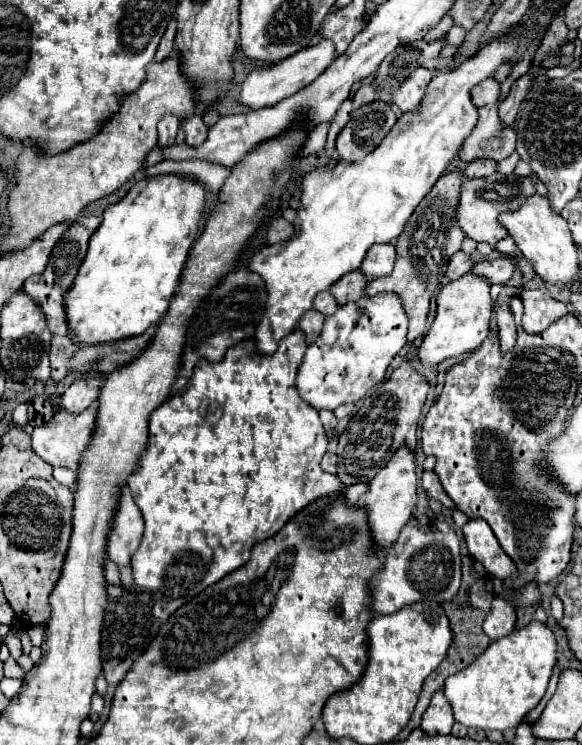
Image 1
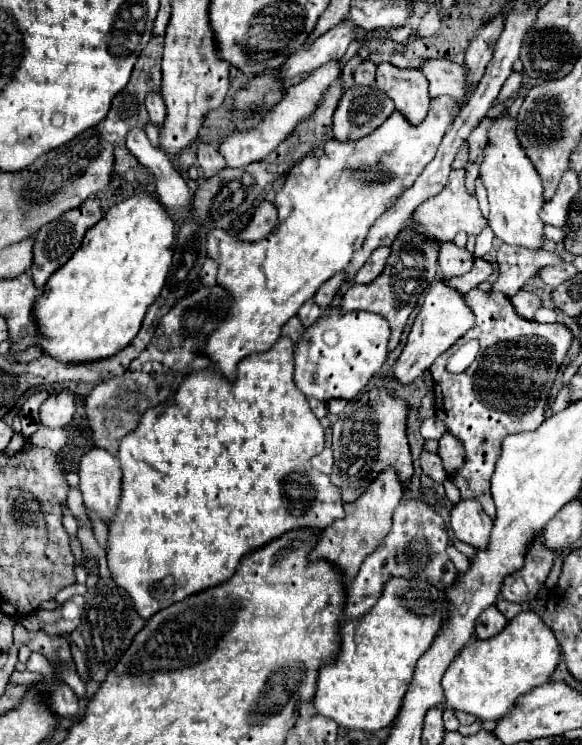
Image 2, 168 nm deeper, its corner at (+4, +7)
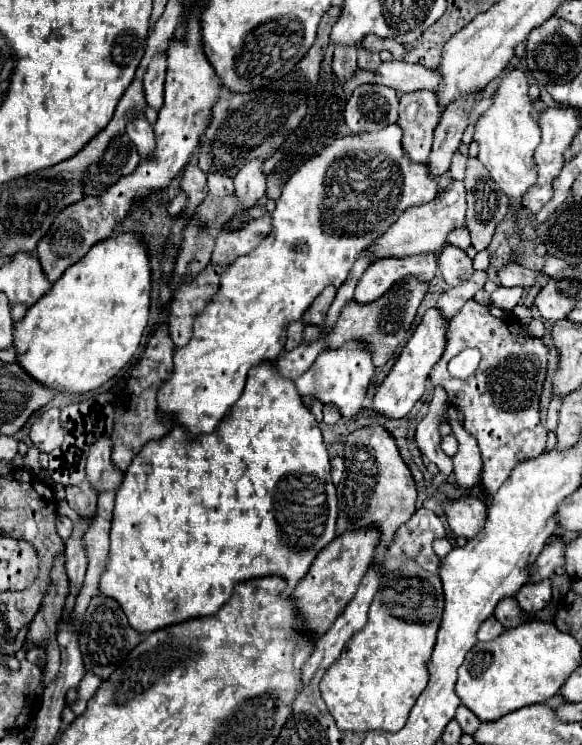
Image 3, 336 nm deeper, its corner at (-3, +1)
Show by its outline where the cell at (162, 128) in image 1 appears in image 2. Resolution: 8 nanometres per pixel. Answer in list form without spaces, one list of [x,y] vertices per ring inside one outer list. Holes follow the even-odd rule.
[[[151,92],[145,100],[145,106],[147,106],[147,112],[149,112],[149,120],[161,128],[163,126],[163,120],[167,118],[167,108],[163,104],[163,98],[159,92]]]

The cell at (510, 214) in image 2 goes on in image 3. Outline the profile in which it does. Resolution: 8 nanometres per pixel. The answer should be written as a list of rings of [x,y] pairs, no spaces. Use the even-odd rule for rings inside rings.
[[[512,66],[502,76],[492,96],[492,106],[476,122],[472,140],[478,144],[478,160],[488,168],[492,180],[510,198],[510,208],[516,212],[522,210],[522,194],[536,184],[536,166],[532,154],[540,142],[540,128],[538,114],[528,98],[528,80],[520,66]]]

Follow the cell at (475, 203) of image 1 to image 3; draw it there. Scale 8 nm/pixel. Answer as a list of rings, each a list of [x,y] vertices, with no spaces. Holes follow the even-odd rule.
[[[452,180],[444,190],[438,192],[434,202],[426,202],[422,206],[412,206],[410,210],[404,210],[398,222],[394,222],[394,226],[390,226],[390,230],[386,230],[386,234],[382,234],[378,242],[374,242],[374,246],[368,246],[366,250],[370,250],[370,254],[376,254],[374,256],[376,260],[386,258],[386,256],[406,258],[406,256],[426,254],[426,252],[436,254],[438,250],[446,246],[446,236],[454,228],[464,226],[464,214],[466,214],[464,184],[458,180]]]

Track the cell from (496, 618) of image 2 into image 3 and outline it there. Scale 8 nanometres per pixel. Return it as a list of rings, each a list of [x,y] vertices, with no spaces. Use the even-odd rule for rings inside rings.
[[[490,616],[490,618],[486,618],[486,622],[482,622],[482,626],[478,630],[478,640],[482,640],[482,642],[492,640],[502,632],[504,632],[504,626],[494,616]]]

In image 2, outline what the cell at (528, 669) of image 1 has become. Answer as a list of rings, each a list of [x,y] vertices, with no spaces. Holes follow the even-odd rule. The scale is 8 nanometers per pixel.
[[[521,612],[497,636],[469,642],[449,664],[441,680],[445,704],[481,720],[501,720],[517,708],[517,700],[523,694],[549,680],[559,654],[553,630],[535,612]]]

